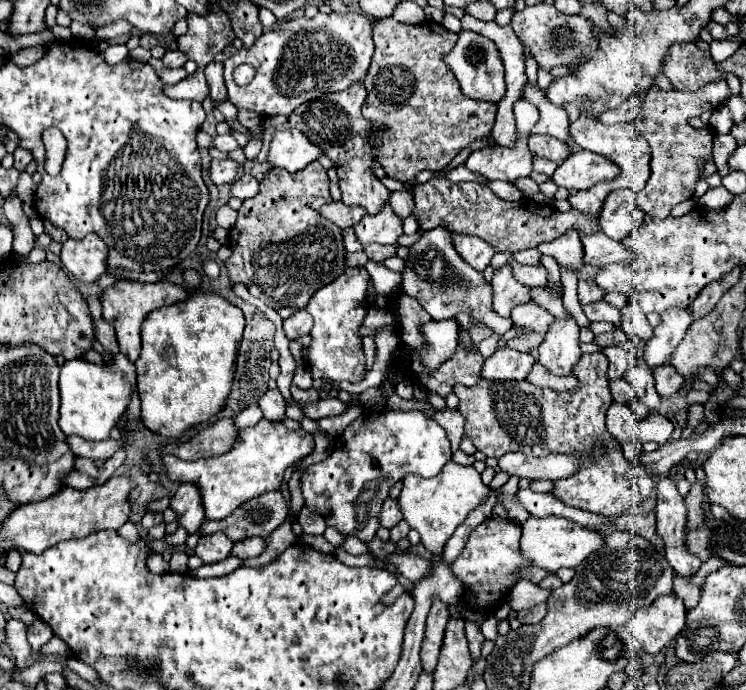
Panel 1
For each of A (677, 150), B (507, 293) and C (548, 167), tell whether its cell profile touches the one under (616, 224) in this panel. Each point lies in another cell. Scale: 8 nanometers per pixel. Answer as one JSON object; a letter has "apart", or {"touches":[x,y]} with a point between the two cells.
{"A":{"touches":[639,205]},"B":"apart","C":"apart"}

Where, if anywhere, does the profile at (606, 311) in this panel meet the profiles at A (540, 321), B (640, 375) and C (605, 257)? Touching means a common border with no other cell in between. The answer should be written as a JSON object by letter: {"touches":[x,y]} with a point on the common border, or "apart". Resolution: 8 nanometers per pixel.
{"A":"apart","B":"apart","C":"apart"}

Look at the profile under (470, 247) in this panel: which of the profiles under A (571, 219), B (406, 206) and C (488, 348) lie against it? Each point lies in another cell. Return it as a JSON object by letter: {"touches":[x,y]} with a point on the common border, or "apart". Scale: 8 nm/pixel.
{"A":{"touches":[473,235]},"B":"apart","C":"apart"}

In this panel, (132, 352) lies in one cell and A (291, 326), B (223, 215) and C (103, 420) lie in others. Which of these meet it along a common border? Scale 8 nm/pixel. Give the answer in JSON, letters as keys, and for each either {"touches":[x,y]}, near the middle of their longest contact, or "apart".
{"A":"apart","B":"apart","C":{"touches":[126,356]}}

